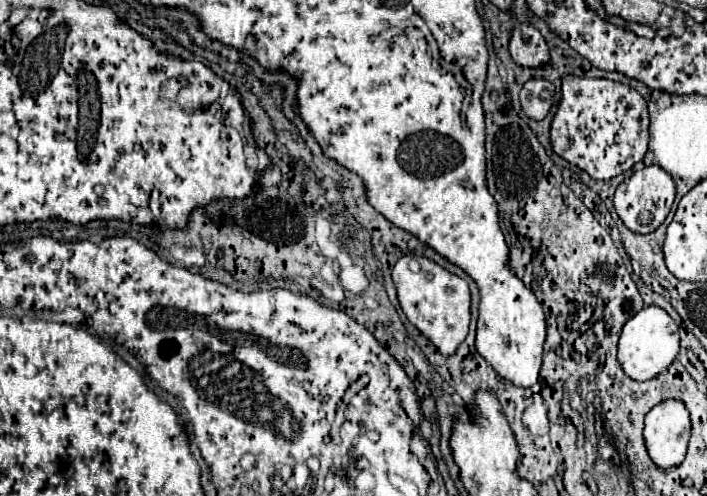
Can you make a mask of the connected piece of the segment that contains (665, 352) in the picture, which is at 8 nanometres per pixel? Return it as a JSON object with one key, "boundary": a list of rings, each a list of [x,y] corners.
{"boundary":[[[645,306],[621,330],[617,358],[623,366],[623,372],[633,380],[645,382],[659,376],[673,364],[677,354],[679,354],[679,328],[671,320],[671,316],[659,306]]]}

